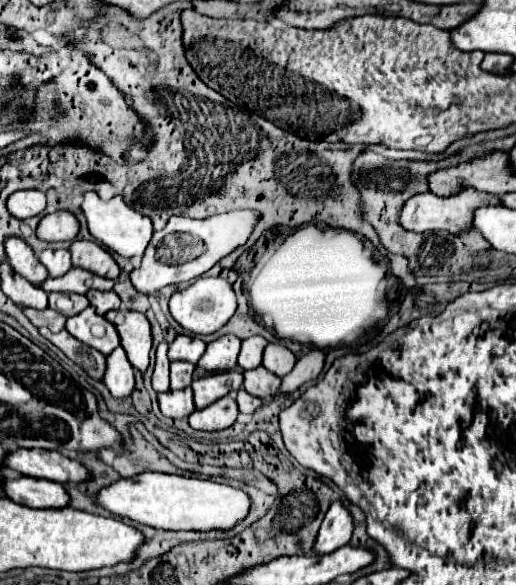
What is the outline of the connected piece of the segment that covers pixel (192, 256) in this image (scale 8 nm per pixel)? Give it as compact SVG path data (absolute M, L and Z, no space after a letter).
M254 210L216 214L216 216L210 216L204 220L172 216L160 232L154 232L154 236L144 252L142 266L132 272L134 288L144 294L152 294L168 284L190 282L190 280L202 276L214 264L218 264L224 256L228 256L236 248L244 246L246 240L250 238L250 234L254 232L258 220L260 220L260 214L256 214Z

